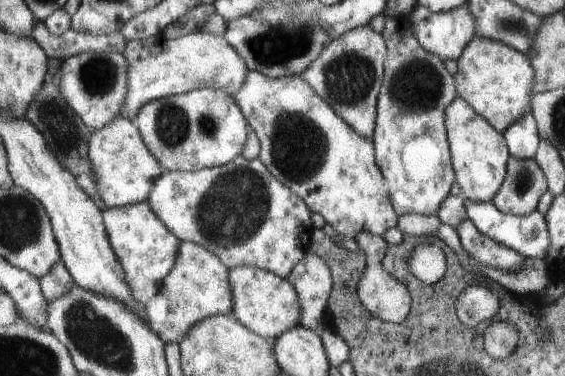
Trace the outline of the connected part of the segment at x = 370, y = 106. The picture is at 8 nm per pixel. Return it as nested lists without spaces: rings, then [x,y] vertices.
[[[366,24],[365,26],[358,26],[358,27],[355,27],[354,29],[351,29],[350,31],[347,31],[346,33],[344,33],[344,35],[341,35],[339,38],[336,37],[336,39],[332,40],[329,44],[326,44],[323,47],[321,54],[318,54],[318,57],[304,71],[301,71],[299,75],[294,75],[294,76],[300,76],[304,81],[306,81],[306,83],[308,83],[308,85],[310,85],[310,87],[332,108],[332,111],[334,111],[334,113],[338,117],[340,117],[340,119],[343,122],[346,122],[354,131],[356,131],[356,133],[359,133],[362,137],[365,137],[366,139],[372,139],[374,128],[375,128],[376,116],[377,116],[377,95],[378,95],[378,92],[382,83],[382,78],[384,75],[384,62],[385,62],[386,51],[387,51],[387,47],[386,47],[384,38],[381,36],[381,34],[374,32],[374,30],[370,28],[369,24]]]

